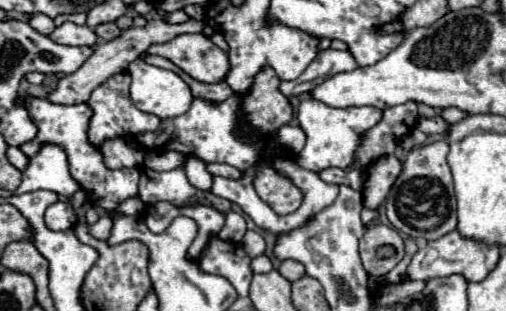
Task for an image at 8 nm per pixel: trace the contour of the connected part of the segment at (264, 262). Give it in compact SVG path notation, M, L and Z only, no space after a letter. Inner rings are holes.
M260 255L260 257L252 259L250 267L252 267L254 273L268 273L272 269L272 263L270 263L270 259L266 255Z

